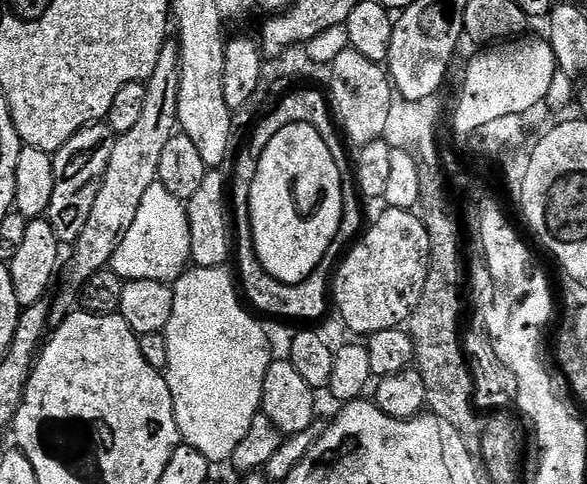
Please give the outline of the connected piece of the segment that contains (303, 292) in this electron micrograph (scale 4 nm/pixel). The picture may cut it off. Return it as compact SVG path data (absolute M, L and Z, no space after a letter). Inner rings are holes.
M250 220L233 223L233 233L233 253L237 261L239 257L239 275L237 271L237 277L239 281L243 280L241 293L247 301L251 300L249 305L252 310L260 309L261 312L268 313L268 318L282 319L287 323L296 323L295 321L315 323L311 321L319 321L326 315L327 305L329 309L329 298L333 293L332 270L327 270L327 267L315 269L304 281L298 281L296 285L279 281L273 275L269 275L262 263L259 262L259 256L253 243Z

